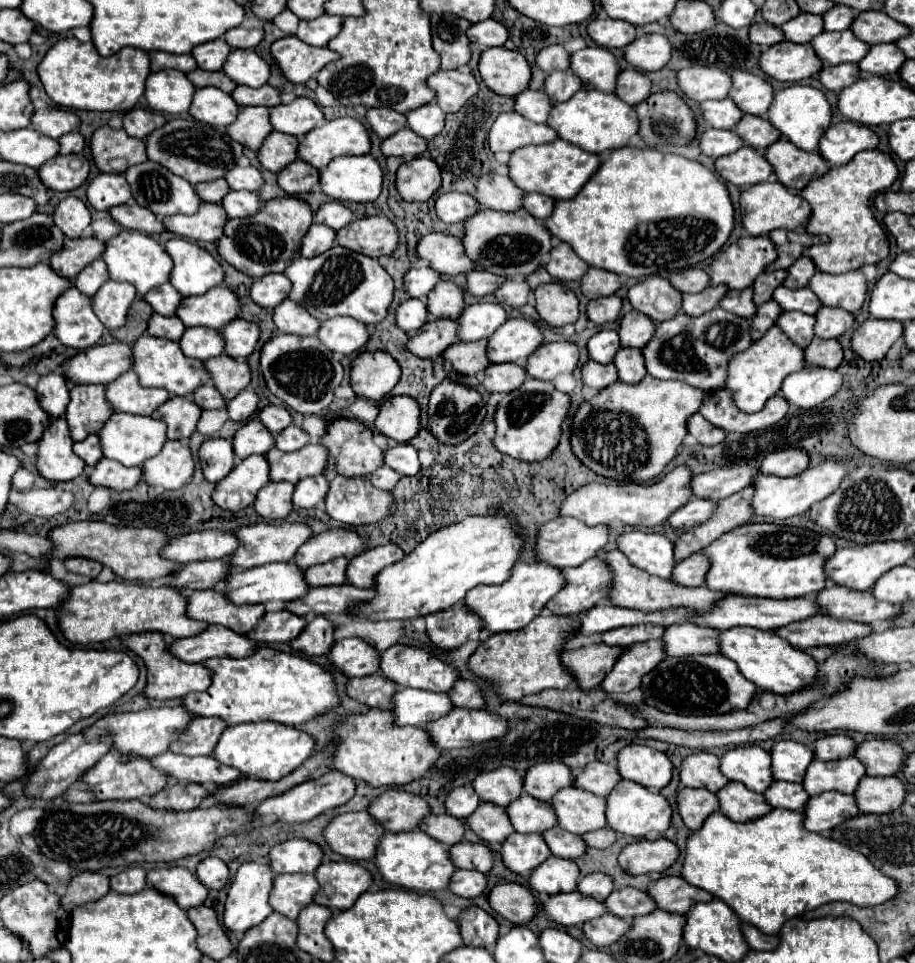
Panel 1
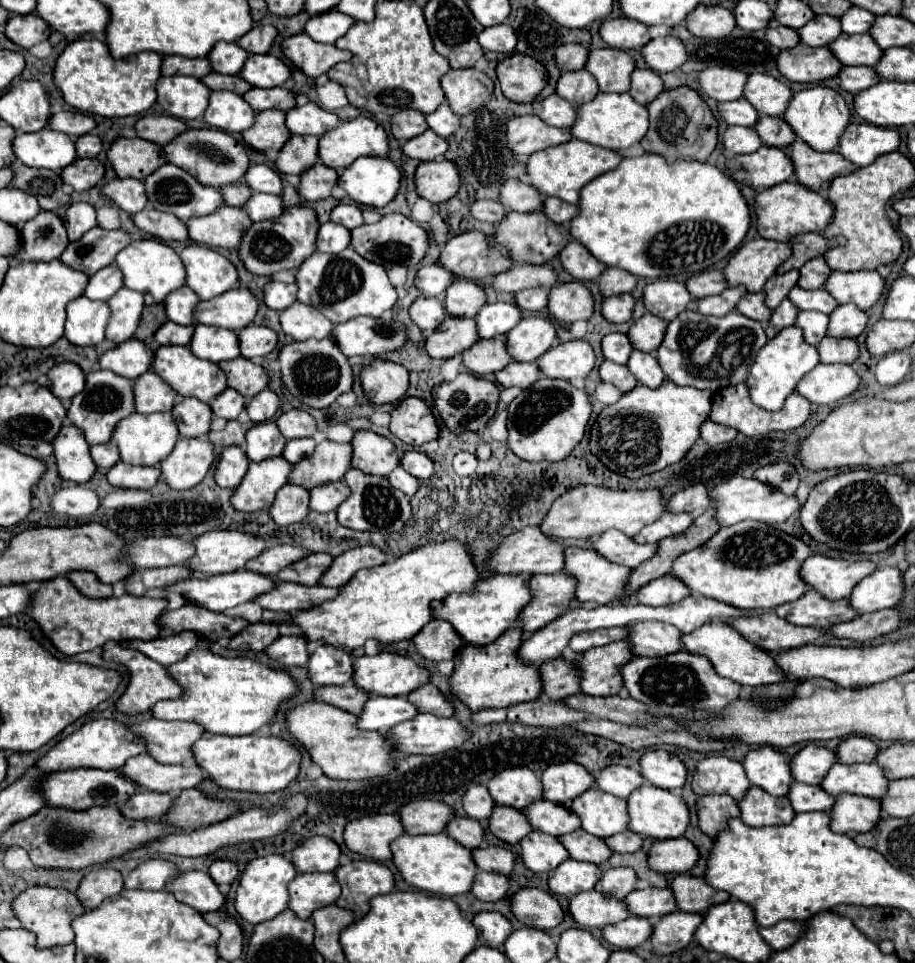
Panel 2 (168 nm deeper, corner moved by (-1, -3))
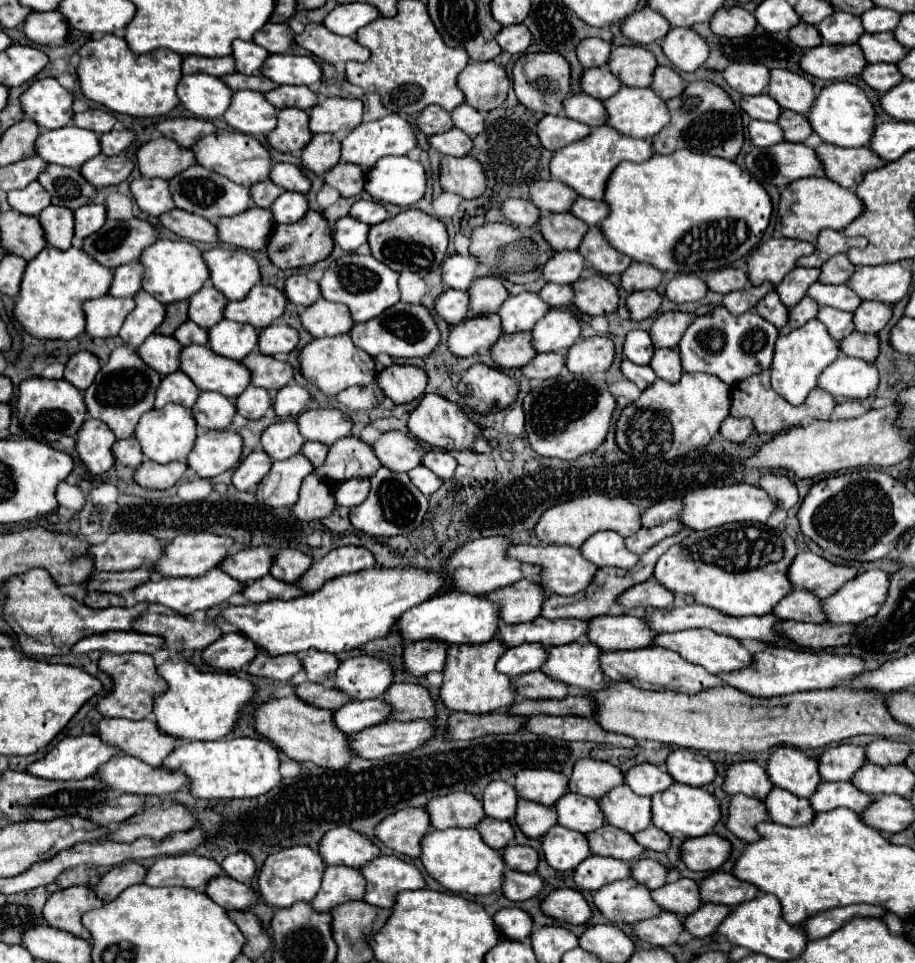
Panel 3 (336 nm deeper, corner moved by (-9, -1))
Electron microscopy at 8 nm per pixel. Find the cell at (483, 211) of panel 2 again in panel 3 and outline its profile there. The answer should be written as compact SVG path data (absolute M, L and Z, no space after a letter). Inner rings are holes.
M507 199L503 203L503 215L517 227L533 227L541 219L541 211L531 201L523 199Z

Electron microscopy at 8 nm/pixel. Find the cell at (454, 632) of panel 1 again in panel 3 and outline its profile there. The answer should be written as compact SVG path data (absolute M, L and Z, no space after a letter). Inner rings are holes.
M439 641L409 643L403 649L403 669L413 677L425 677L435 671L443 671L447 645Z

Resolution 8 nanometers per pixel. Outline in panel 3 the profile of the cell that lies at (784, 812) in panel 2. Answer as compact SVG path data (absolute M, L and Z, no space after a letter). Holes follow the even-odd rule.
M779 787L771 789L769 797L765 799L765 805L771 821L779 825L809 825L815 817L809 799L803 799Z

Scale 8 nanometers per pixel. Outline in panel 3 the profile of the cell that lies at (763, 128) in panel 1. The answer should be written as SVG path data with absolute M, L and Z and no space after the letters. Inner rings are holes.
M787 109L781 111L777 123L783 127L785 139L791 141L791 143L805 141L805 139L813 133L813 129L811 129L807 117L801 115L801 113L795 113L795 111L787 111Z

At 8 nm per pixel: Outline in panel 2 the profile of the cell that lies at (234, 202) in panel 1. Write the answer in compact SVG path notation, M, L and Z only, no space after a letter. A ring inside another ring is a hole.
M253 193L253 197L249 197L249 201L243 205L243 211L249 215L251 221L275 219L283 211L281 197L267 193Z

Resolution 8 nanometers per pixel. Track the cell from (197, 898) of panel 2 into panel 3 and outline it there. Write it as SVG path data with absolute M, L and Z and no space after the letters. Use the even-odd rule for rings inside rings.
M221 875L219 879L211 879L205 887L205 893L223 909L253 909L259 901L259 895L251 885L239 883L227 875Z

